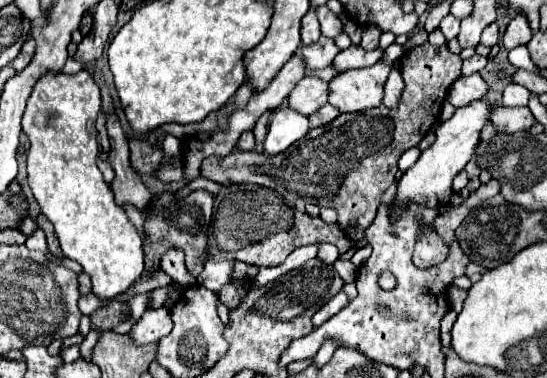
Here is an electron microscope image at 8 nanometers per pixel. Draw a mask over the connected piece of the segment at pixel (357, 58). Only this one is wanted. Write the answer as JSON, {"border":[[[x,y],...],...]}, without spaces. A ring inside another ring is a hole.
{"border":[[[350,46],[348,50],[340,50],[334,58],[334,66],[344,72],[344,70],[350,70],[350,68],[368,68],[372,64],[376,64],[378,60],[382,60],[382,54],[384,50],[378,48],[378,50],[372,50],[372,52],[366,52],[362,46]]]}

